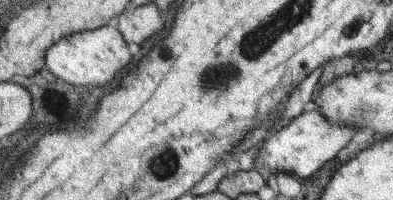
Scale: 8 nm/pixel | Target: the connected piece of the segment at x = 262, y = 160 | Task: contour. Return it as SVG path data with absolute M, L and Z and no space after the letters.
M318 109L304 111L261 143L254 156L254 168L264 174L289 173L296 177L310 177L316 174L325 162L333 160L356 132L356 126L329 122Z

